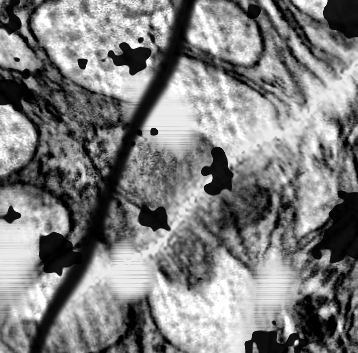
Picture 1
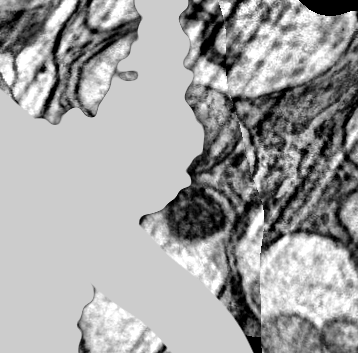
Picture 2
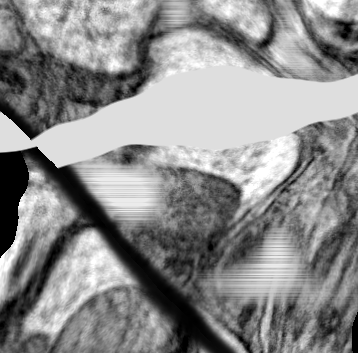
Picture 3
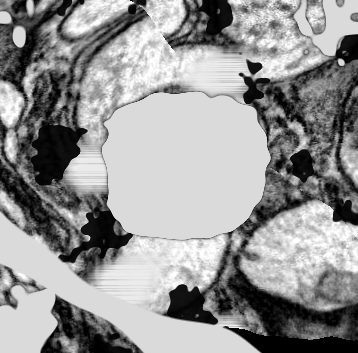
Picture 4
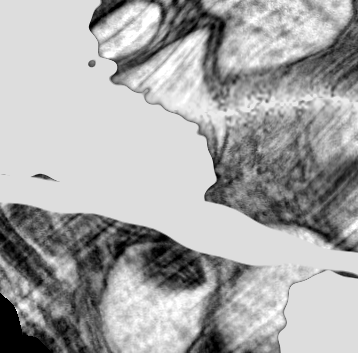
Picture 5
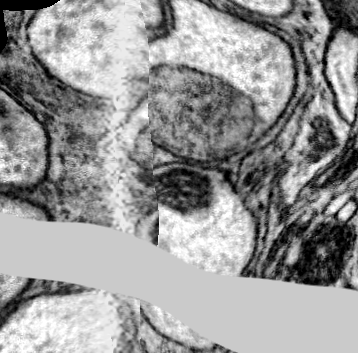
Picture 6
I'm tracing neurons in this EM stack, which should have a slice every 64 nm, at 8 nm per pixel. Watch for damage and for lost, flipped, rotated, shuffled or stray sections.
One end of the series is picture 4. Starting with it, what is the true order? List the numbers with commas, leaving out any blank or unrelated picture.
4, 5, 6, 2, 1, 3

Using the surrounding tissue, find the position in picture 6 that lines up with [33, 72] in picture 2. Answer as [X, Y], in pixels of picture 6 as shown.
[345, 52]

